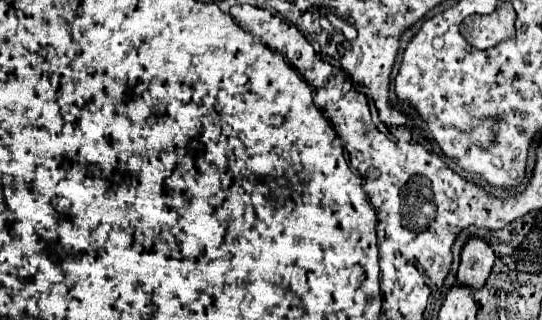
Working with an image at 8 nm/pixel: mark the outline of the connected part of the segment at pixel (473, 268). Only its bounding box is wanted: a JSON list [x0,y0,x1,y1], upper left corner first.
[457,236,495,290]

